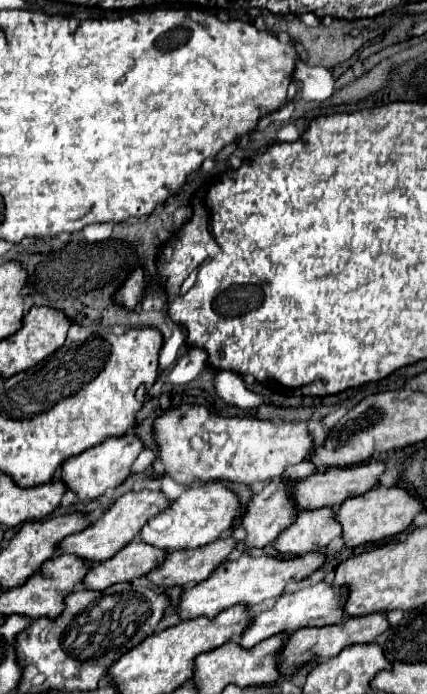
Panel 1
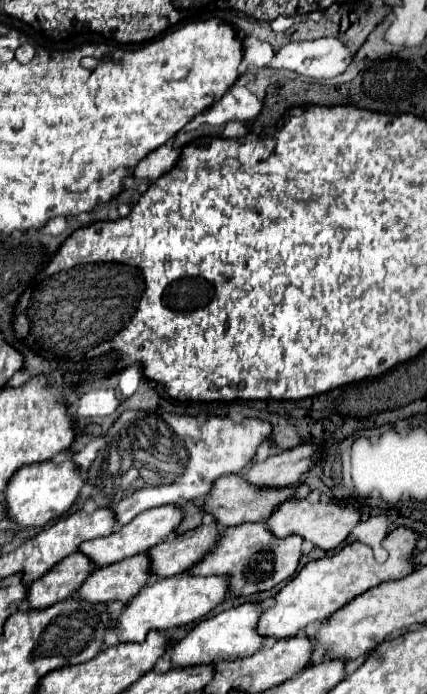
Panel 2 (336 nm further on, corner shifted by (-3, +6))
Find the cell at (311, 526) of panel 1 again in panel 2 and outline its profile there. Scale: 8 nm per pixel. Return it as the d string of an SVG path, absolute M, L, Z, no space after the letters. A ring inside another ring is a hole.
M247 522L239 524L235 528L225 528L221 532L219 544L211 554L207 554L199 564L191 568L191 574L195 576L231 576L231 592L235 596L249 596L255 592L271 590L279 582L293 576L299 558L301 558L301 544L303 538L299 536L287 536L277 538L267 530L267 524L263 522Z

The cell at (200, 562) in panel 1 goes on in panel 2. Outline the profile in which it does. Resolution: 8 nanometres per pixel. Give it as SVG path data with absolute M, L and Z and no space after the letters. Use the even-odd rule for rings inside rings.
M137 554L115 562L111 566L97 568L79 588L77 596L87 602L129 602L141 592L145 582L151 578L151 558Z

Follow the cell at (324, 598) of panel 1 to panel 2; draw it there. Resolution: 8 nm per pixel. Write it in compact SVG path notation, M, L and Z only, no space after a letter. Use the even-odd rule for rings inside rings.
M245 602L237 608L225 610L213 618L207 618L199 622L181 642L177 642L171 650L171 660L177 666L195 666L195 664L217 664L223 660L235 660L235 658L245 658L255 654L267 636L257 632L257 624L265 608L261 608L259 602Z

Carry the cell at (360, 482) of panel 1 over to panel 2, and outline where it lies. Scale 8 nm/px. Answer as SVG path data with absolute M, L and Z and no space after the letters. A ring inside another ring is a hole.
M229 474L229 476L223 476L215 482L209 498L203 504L203 510L213 514L215 520L225 528L239 526L239 524L245 524L245 522L263 522L273 514L275 506L279 506L287 500L293 500L295 490L297 490L295 486L287 486L283 490L267 490L267 488L261 488L261 486L251 486L239 474Z

